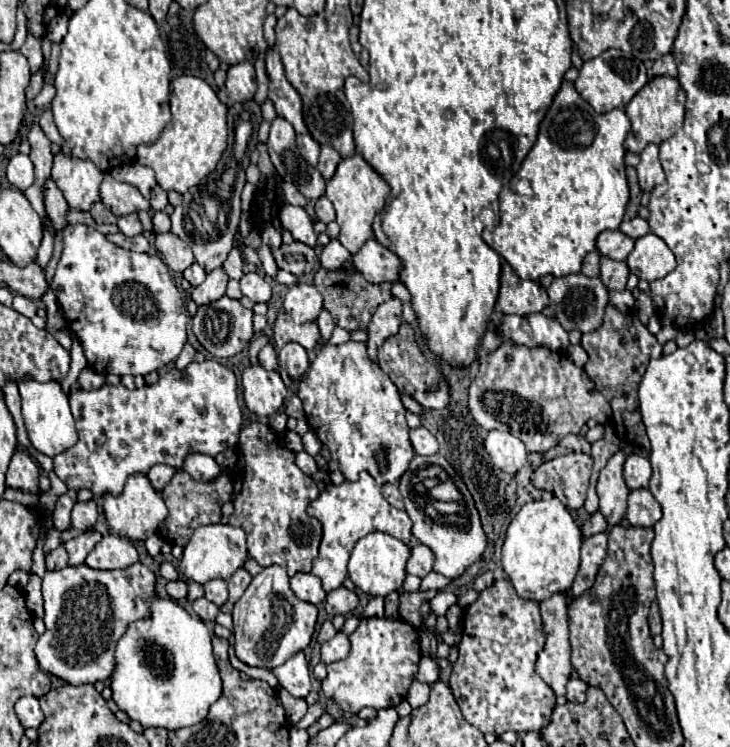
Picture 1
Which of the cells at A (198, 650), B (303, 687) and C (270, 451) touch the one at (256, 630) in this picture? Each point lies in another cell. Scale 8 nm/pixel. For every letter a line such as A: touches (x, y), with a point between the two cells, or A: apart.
A: apart
B: touches (287, 659)
C: touches (279, 565)

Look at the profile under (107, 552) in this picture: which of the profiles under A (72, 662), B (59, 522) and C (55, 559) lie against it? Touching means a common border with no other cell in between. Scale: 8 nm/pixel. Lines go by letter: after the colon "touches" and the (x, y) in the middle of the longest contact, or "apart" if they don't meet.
A: touches (109, 569)
B: apart
C: apart

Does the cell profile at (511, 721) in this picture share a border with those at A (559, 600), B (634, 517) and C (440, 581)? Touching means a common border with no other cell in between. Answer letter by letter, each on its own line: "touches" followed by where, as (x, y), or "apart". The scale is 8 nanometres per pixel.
A: touches (541, 651)
B: apart
C: apart

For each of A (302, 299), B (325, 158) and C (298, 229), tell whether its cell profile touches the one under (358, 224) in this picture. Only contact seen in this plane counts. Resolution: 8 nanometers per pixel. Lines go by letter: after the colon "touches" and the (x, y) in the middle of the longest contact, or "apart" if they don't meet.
A: apart
B: touches (335, 169)
C: apart

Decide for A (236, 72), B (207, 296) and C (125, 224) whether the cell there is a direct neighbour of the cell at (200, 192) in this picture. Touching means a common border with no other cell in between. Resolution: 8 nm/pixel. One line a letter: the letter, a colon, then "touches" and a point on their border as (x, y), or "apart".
A: touches (243, 101)
B: touches (214, 269)
C: apart

